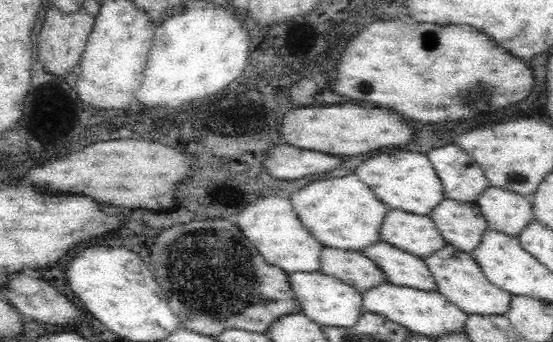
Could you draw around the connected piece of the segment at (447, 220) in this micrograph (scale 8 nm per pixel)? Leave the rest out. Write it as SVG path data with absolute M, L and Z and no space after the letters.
M445 197L430 211L429 216L444 241L466 253L471 253L474 247L478 247L484 231L488 230L486 220L479 214L476 203Z

